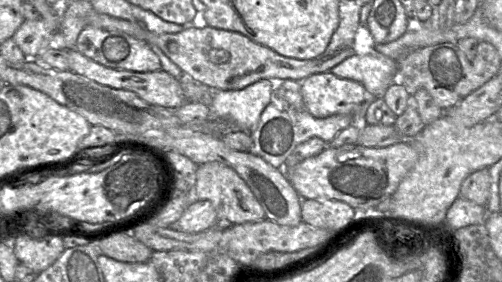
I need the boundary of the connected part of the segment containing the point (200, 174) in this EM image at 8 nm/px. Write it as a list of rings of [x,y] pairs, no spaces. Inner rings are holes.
[[[208,162],[198,166],[194,186],[194,200],[208,200],[216,209],[219,224],[230,226],[265,219],[265,212],[246,182],[232,168]]]

